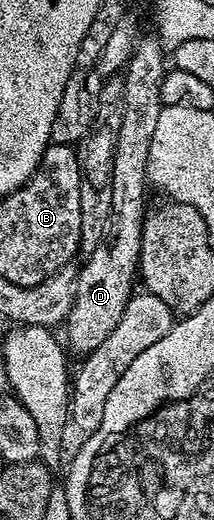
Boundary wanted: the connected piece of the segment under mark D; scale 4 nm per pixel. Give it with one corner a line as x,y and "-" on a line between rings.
132,159
132,163
115,163
115,190
112,193
112,209
110,209
110,219
108,225
102,232
102,238
97,247
86,259
84,267
77,272
75,305
71,307
64,322
66,329
66,339
64,341
67,350
77,357
85,357
94,352
100,343
104,342
112,330
117,327
121,320
129,300
133,294
133,281
139,268
141,251
141,229
146,218
144,211
144,201
146,199
146,189
148,190
147,172
140,168
140,159

